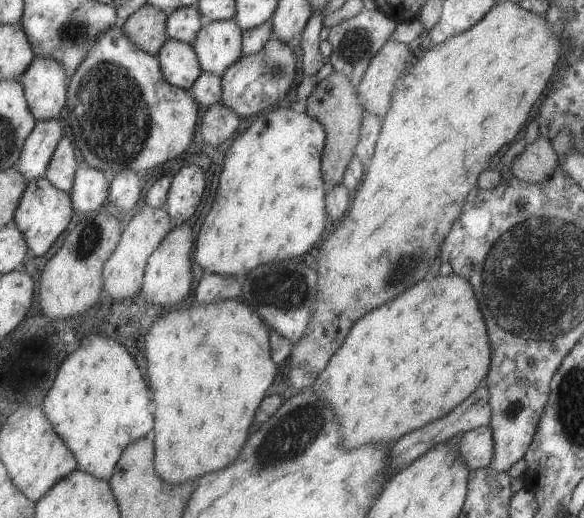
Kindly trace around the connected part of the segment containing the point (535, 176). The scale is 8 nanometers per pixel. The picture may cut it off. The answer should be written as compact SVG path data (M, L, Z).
M538 136L513 160L510 170L515 179L526 183L540 183L548 179L557 166L558 154L552 142Z

